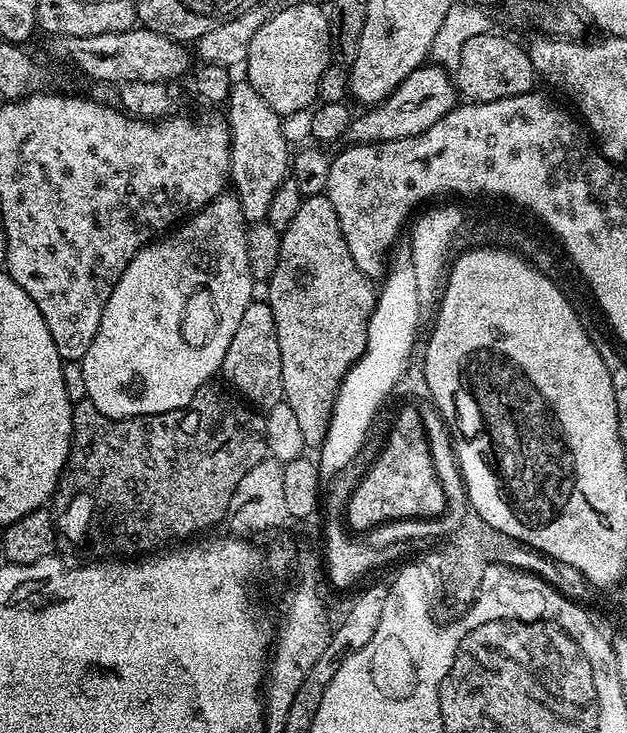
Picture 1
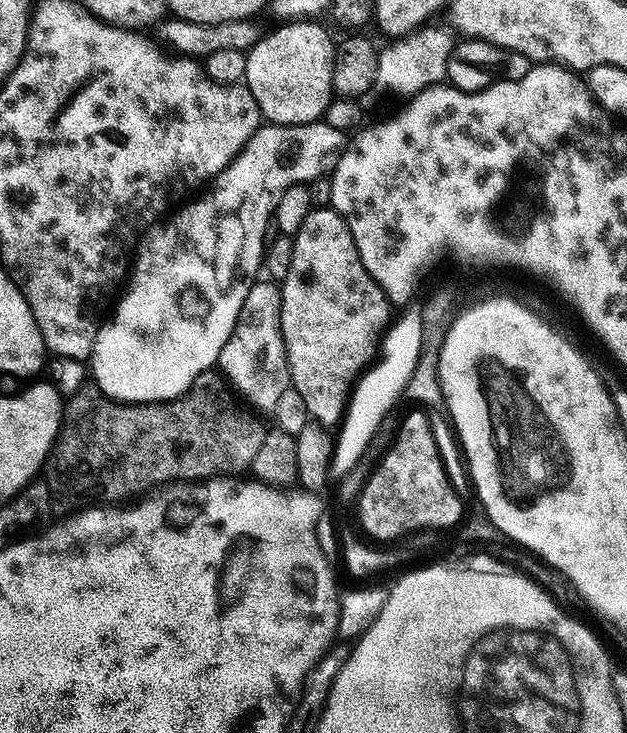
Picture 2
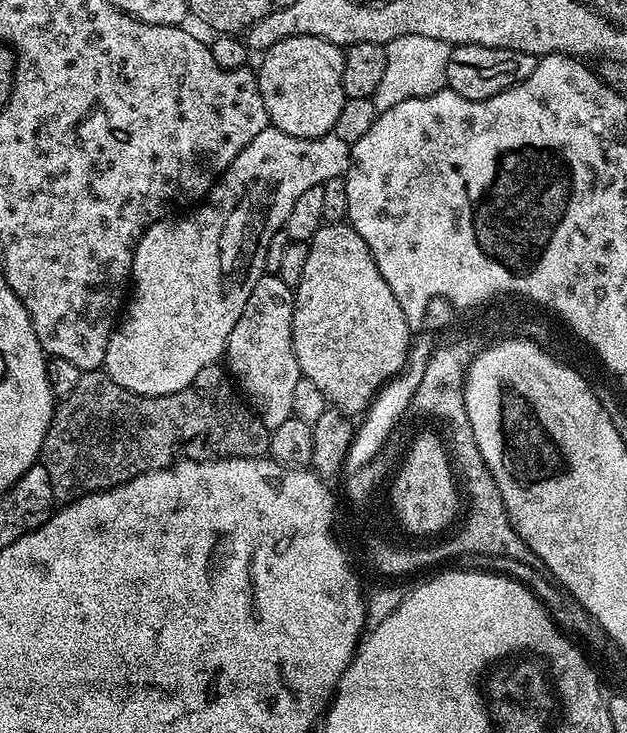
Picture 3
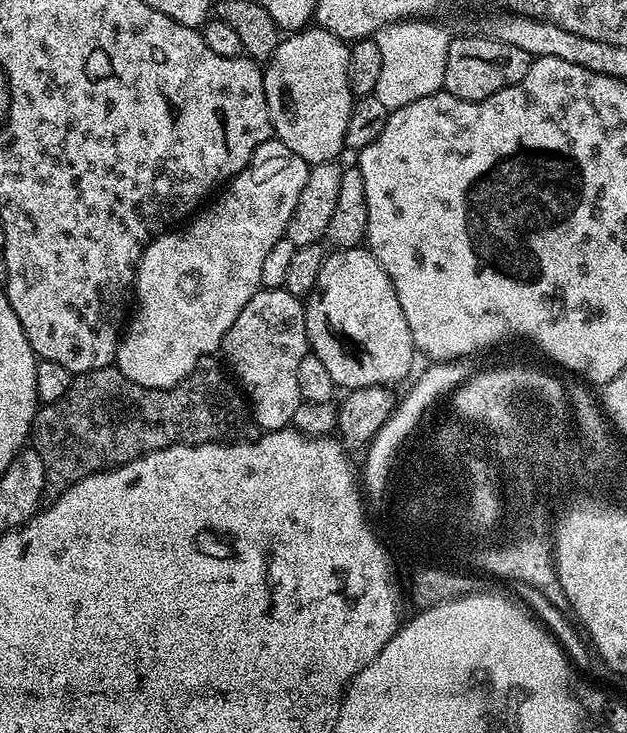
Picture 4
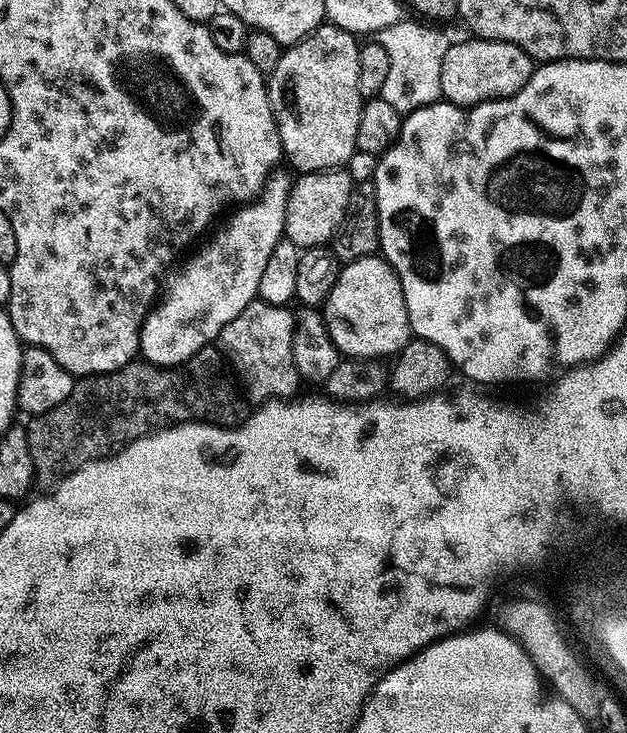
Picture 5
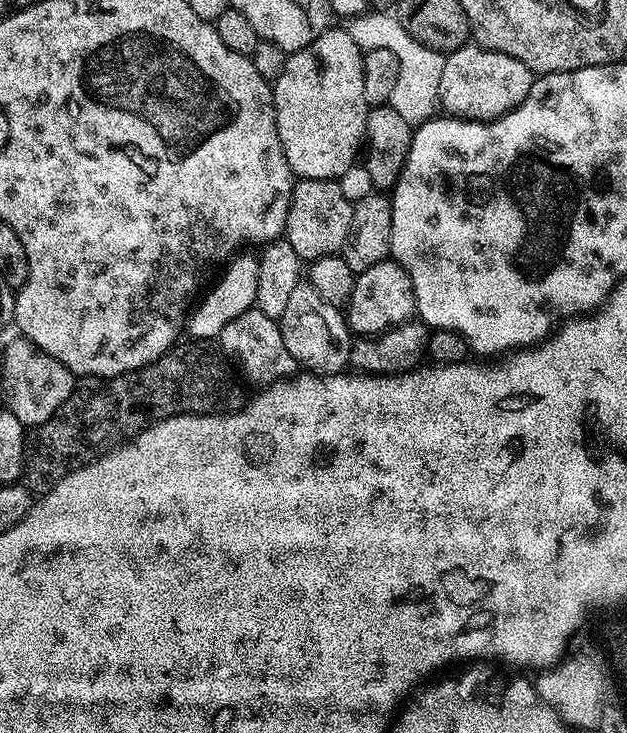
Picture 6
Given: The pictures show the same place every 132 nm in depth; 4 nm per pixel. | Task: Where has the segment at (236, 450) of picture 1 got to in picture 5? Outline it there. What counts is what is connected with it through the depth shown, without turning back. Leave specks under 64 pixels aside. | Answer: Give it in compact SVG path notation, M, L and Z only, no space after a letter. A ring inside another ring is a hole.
M216 346L203 348L186 363L175 368L157 368L147 362L133 362L113 372L104 372L101 376L86 376L73 383L70 398L66 398L66 402L27 421L30 458L34 458L36 475L34 484L40 490L55 489L56 485L61 484L70 474L82 470L82 466L121 452L127 444L133 444L138 438L169 428L171 424L199 422L216 424L220 428L235 428L243 424L249 415L249 401L242 395L225 361L223 351Z

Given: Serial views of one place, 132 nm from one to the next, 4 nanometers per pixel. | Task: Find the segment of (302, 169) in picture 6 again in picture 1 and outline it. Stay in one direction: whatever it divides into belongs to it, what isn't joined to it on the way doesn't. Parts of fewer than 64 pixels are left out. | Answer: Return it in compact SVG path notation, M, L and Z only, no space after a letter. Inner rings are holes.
M319 3L288 4L276 13L272 12L254 34L246 61L246 80L280 117L289 118L317 99L318 82L328 69L332 55L328 19L323 7Z

